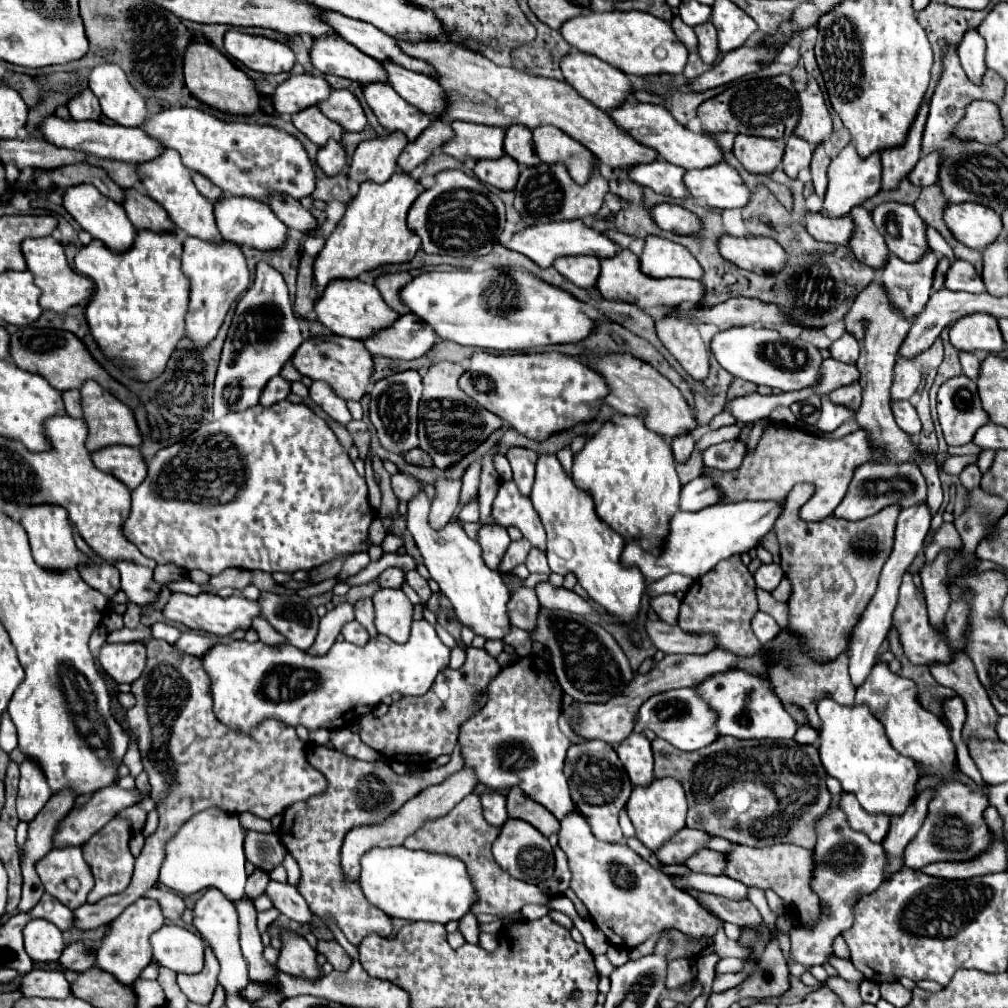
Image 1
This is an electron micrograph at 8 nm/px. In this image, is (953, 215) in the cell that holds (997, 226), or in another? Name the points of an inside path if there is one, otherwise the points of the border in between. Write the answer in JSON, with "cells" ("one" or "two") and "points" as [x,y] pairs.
{"cells":"one","points":[[955,217]]}

